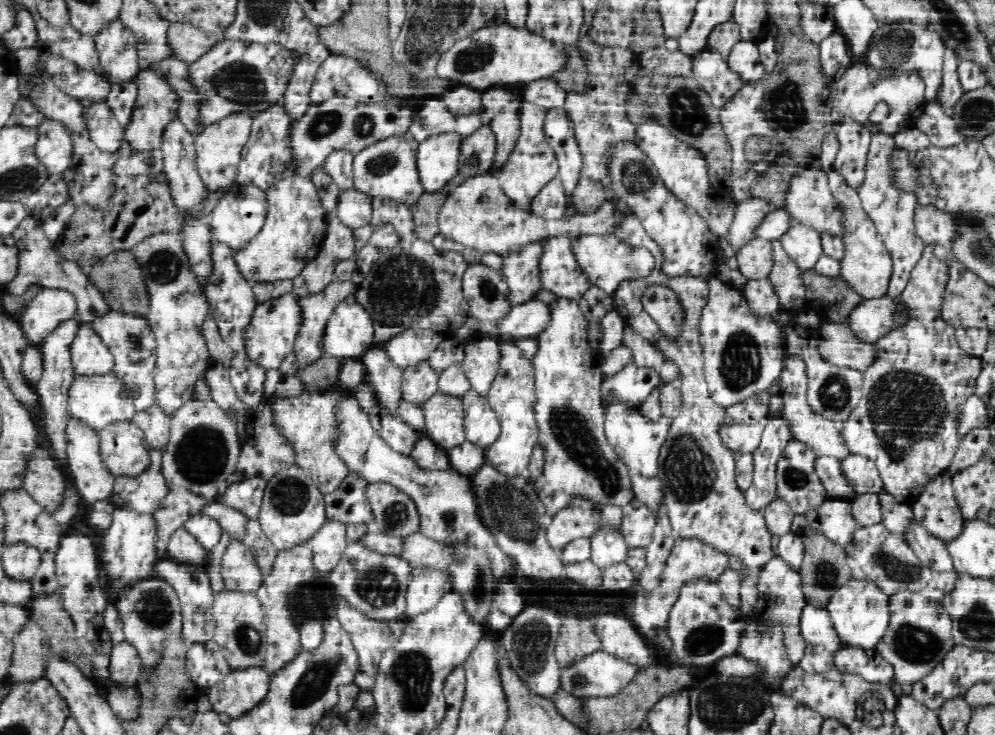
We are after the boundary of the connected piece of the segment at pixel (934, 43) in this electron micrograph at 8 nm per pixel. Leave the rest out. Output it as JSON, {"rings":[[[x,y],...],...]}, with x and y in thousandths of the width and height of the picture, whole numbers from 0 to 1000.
{"rings":[[[890,30],[880,37],[866,76],[866,84],[876,95],[880,95],[885,109],[914,105],[915,101],[923,102],[923,106],[931,113],[932,139],[937,139],[942,136],[940,129],[946,117],[949,73],[950,60],[937,38],[929,41],[926,35],[915,30]]]}

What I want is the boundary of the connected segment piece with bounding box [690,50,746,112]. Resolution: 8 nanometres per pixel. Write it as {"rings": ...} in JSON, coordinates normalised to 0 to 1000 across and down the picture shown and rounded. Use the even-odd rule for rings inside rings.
{"rings":[[[714,68],[704,69],[694,78],[693,103],[702,110],[722,152],[734,143],[750,113],[732,93],[729,78]]]}

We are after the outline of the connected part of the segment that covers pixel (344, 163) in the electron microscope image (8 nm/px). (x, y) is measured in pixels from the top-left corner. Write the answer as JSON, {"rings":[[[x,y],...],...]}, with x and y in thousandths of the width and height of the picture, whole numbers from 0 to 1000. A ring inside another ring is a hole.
{"rings":[[[336,203],[321,226],[321,233],[326,239],[331,239],[332,248],[341,254],[342,261],[355,256],[354,222],[355,211],[344,203]]]}

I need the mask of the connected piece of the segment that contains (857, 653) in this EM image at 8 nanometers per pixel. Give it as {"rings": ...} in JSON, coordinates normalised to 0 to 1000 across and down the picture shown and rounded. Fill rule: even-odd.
{"rings":[[[844,879],[835,893],[835,906],[846,916],[860,917],[872,928],[889,928],[896,920],[896,907],[879,882],[868,884],[862,880]]]}

